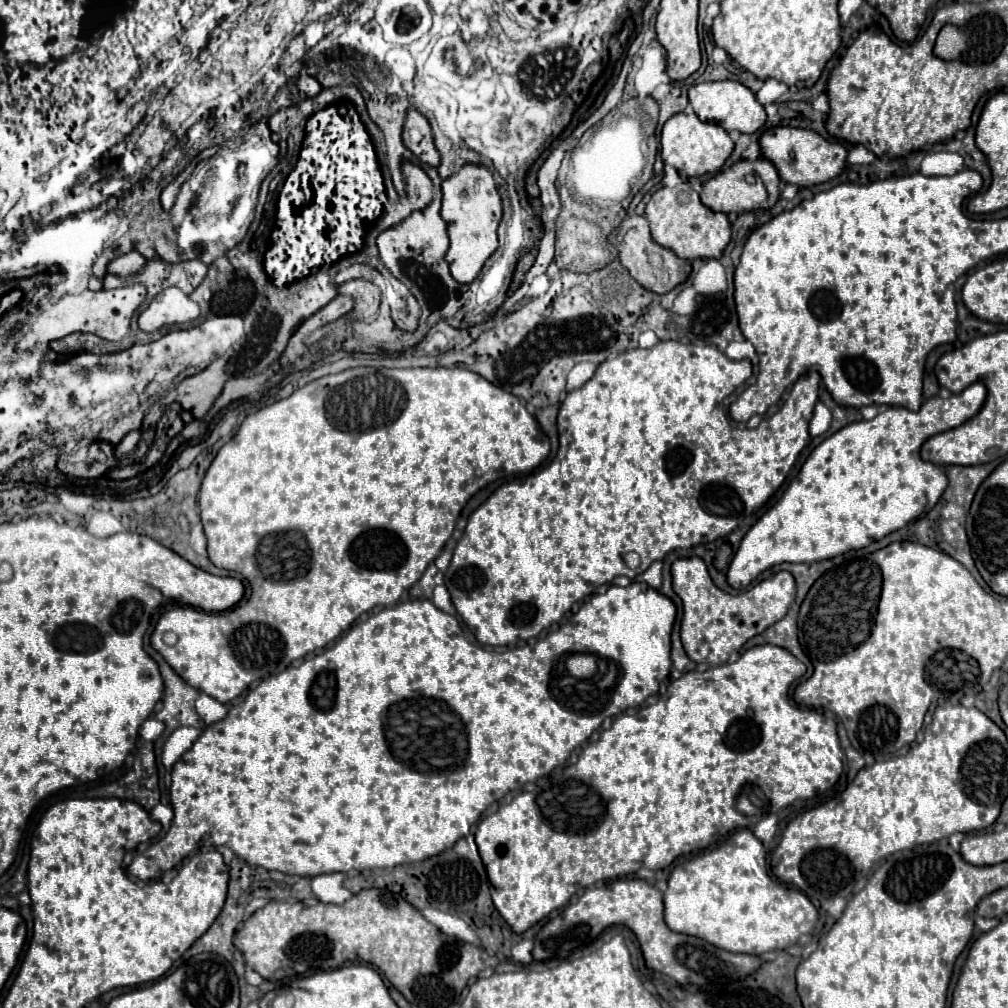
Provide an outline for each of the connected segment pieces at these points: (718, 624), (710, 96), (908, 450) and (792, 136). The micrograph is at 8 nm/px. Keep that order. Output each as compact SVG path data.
M680 558L672 564L672 588L682 598L684 618L680 638L690 660L706 662L710 666L724 664L728 654L740 650L744 642L756 634L762 634L768 626L782 620L794 602L796 582L790 572L778 572L776 576L762 580L744 594L732 596L714 586L702 558Z
M718 80L718 82L700 82L696 86L692 86L688 90L688 98L690 104L694 108L694 112L698 114L698 118L702 122L716 122L722 128L730 130L738 130L742 134L754 134L756 130L760 130L766 122L766 112L764 106L756 100L754 92L736 82L736 80Z
M976 382L970 384L966 390L952 394L946 400L942 400L940 396L928 398L918 412L906 408L888 408L876 418L848 424L830 438L826 438L824 442L820 442L800 468L798 476L786 488L782 498L742 538L740 548L734 554L730 568L726 572L728 584L740 590L740 584L742 588L746 588L760 572L764 572L774 564L782 562L812 564L818 560L834 558L850 550L866 548L874 540L880 540L890 532L906 526L922 512L932 510L934 504L940 500L948 484L948 478L938 466L920 460L920 446L930 436L956 428L974 414L978 414L984 400L986 400L986 388L980 382Z
M776 126L766 130L764 136L760 138L760 146L762 146L762 156L776 166L780 178L800 188L808 188L836 178L844 170L848 156L846 146L842 146L840 142L828 142L814 130L792 128L792 126Z

